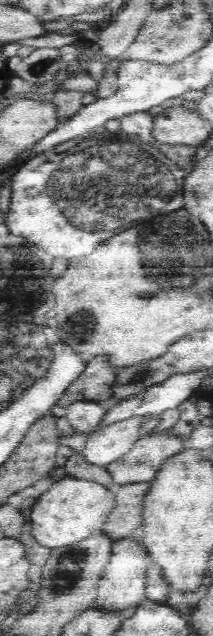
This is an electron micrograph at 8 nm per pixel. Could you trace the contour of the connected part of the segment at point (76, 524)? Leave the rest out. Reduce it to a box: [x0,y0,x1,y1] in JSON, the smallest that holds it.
[31,477,116,547]

